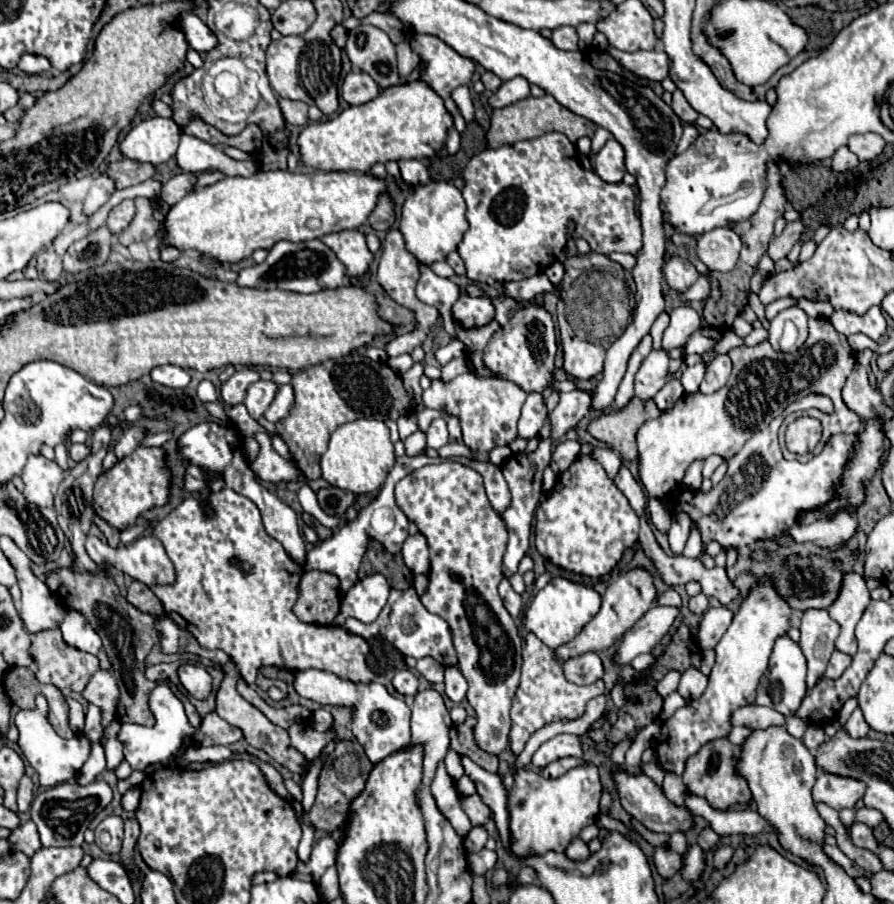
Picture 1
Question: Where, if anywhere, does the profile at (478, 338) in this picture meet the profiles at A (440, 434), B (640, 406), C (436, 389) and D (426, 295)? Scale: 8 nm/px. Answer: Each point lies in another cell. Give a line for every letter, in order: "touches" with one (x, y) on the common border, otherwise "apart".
A: apart
B: apart
C: touches (480, 375)
D: touches (455, 331)

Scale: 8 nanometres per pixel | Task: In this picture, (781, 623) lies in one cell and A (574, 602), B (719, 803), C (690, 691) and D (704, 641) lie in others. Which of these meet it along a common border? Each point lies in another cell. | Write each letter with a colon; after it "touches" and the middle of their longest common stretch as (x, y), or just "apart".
A: apart
B: touches (699, 749)
C: touches (702, 691)
D: touches (726, 629)

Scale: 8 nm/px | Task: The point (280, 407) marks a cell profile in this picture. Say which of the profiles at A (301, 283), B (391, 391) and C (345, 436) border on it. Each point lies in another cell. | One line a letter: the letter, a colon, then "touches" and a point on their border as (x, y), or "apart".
A: apart
B: touches (293, 404)
C: apart

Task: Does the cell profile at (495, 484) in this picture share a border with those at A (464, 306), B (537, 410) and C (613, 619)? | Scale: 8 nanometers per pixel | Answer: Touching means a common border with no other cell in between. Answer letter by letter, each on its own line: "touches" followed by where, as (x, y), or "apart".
A: apart
B: apart
C: apart

